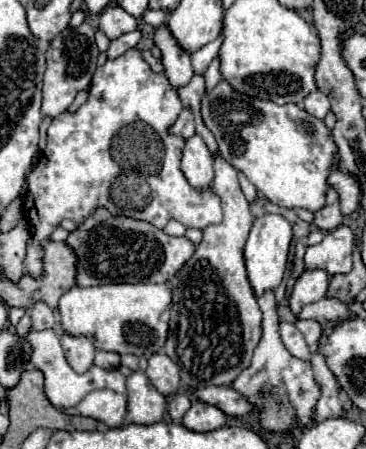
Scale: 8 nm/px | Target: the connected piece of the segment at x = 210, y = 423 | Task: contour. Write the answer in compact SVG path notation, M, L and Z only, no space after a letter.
M195 400L185 412L181 424L193 432L209 432L225 426L225 414L217 406Z

